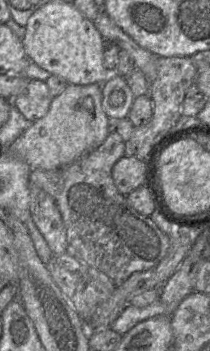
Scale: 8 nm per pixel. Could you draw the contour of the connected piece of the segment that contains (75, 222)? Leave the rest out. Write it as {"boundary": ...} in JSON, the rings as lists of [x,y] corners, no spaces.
{"boundary":[[[109,133],[101,146],[72,164],[55,170],[32,170],[29,176],[30,184],[52,196],[60,210],[66,230],[66,252],[105,273],[115,286],[122,284],[134,272],[153,269],[167,254],[171,240],[149,216],[137,212],[129,204],[127,196],[117,189],[112,168],[124,155],[124,140],[117,133]]]}

